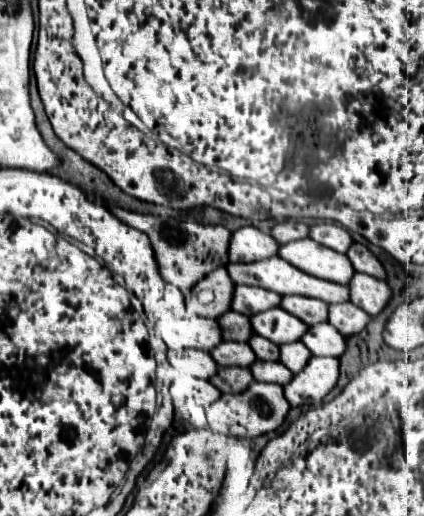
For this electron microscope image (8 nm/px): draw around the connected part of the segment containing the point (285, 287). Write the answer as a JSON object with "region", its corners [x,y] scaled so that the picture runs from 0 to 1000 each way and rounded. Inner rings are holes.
{"region":[[[658,496],[630,500],[630,504],[611,504],[611,508],[592,508],[592,512],[540,512],[535,516],[540,535],[550,539],[554,550],[578,550],[578,554],[611,554],[611,558],[634,558],[663,574],[724,574],[724,578],[748,578],[762,581],[771,589],[795,589],[795,585],[823,585],[823,554],[804,554],[790,547],[767,547],[752,543],[743,535],[729,535],[710,523],[700,523],[696,516],[686,516],[682,508],[672,508]]]}

